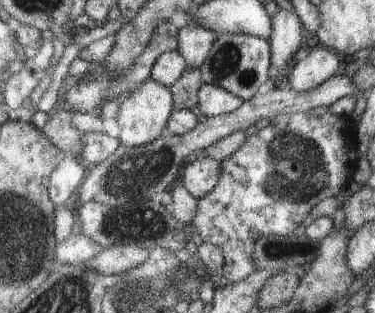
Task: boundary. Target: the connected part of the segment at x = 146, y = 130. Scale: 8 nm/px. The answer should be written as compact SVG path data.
M153 79L143 81L135 89L131 89L117 107L115 123L121 129L121 133L119 133L121 145L125 145L125 147L149 145L157 137L161 137L161 133L165 133L165 127L167 127L169 119L173 117L173 113L175 113L175 95L173 95L171 87L165 87Z

